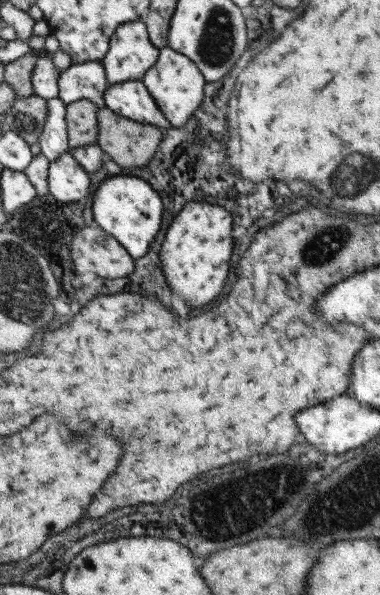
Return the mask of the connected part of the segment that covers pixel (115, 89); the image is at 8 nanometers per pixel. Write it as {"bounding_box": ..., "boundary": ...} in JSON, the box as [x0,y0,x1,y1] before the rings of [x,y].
{"bounding_box":[104,80,172,129],"boundary":[[[138,80],[108,84],[104,92],[105,106],[112,112],[140,124],[154,124],[158,129],[170,129],[172,123],[162,115],[146,85]]]}

